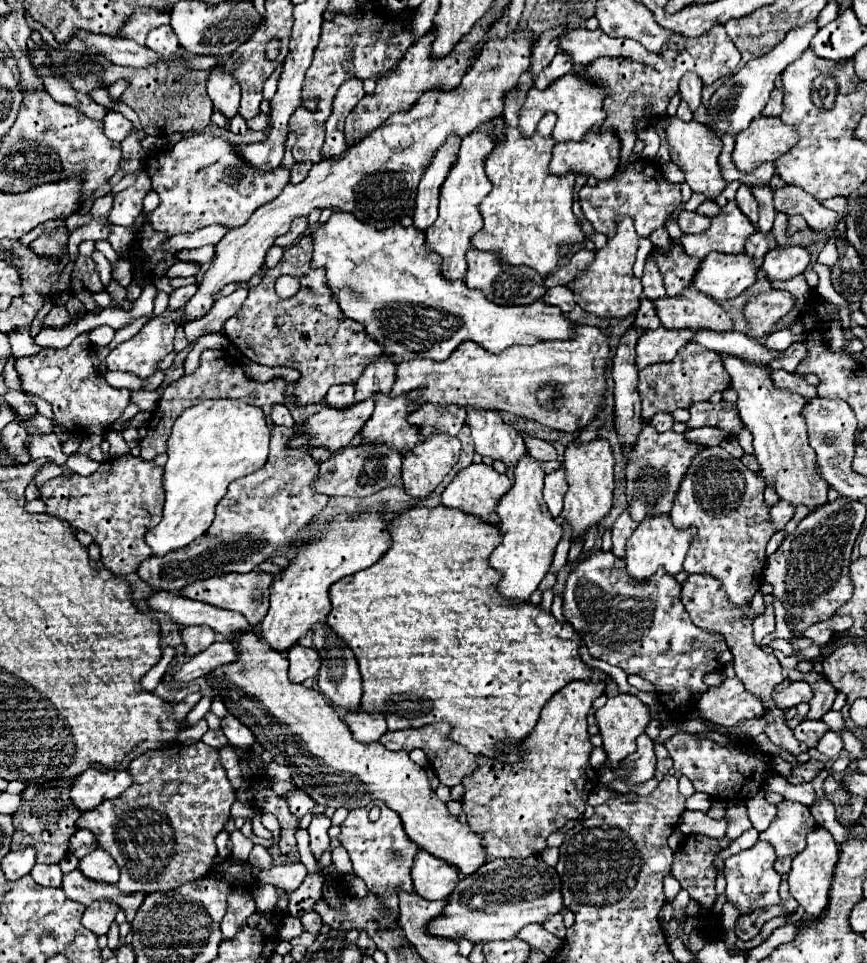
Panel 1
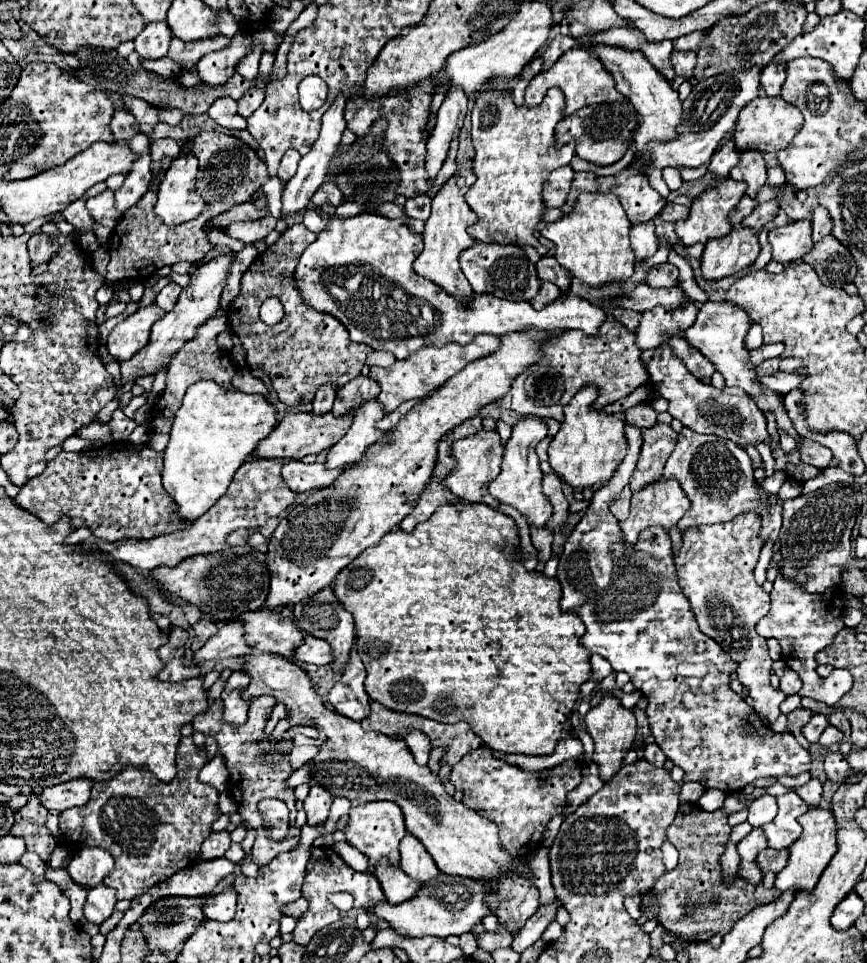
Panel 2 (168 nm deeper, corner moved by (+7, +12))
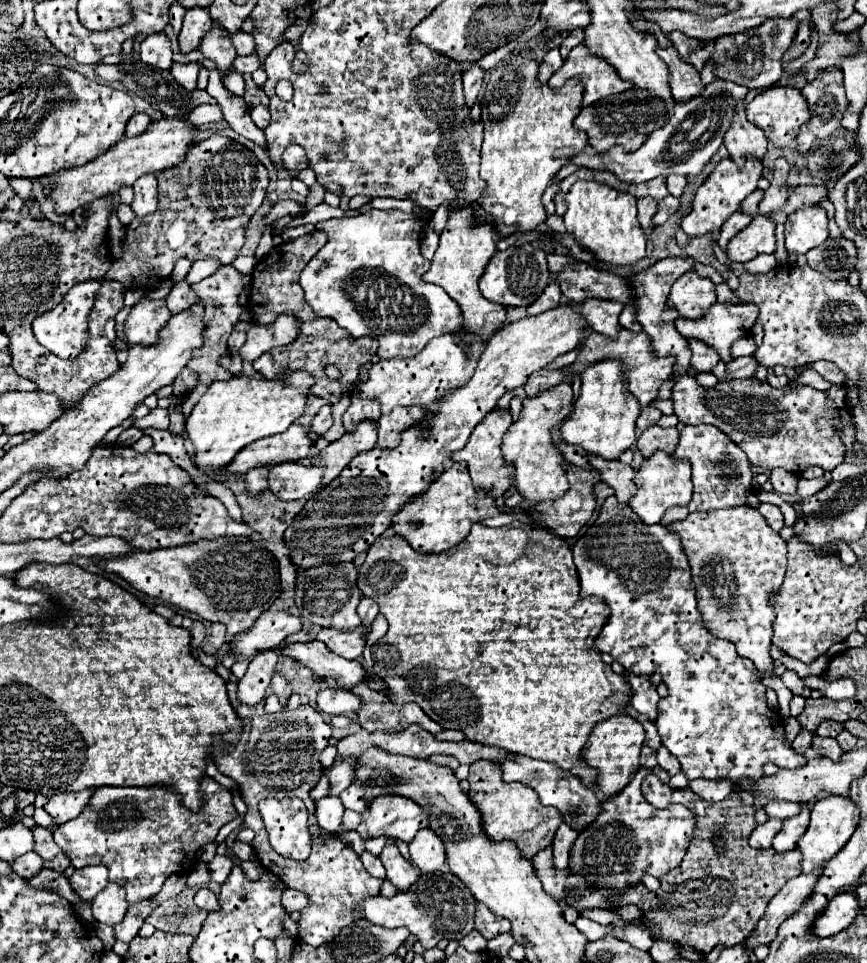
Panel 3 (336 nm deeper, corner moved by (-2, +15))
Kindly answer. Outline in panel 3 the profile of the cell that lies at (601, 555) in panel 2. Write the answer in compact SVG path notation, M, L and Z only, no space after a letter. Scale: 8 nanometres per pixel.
M608 497L600 509L596 523L574 545L574 565L580 577L582 597L602 597L612 615L596 637L594 647L612 655L624 669L634 673L660 673L668 687L668 697L658 703L656 727L662 745L680 761L688 781L704 777L730 777L732 783L748 777L760 779L762 765L774 763L784 769L802 767L806 759L784 743L782 719L766 705L766 687L760 683L760 671L752 661L742 659L730 641L724 641L704 627L700 617L690 565L676 533L664 525L644 525L628 503Z

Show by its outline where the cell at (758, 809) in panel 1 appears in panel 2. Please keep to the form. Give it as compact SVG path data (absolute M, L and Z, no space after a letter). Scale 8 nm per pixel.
M763 794L759 798L755 798L751 804L749 804L749 818L747 822L751 826L763 826L767 822L771 822L777 814L777 802L773 796L769 794Z

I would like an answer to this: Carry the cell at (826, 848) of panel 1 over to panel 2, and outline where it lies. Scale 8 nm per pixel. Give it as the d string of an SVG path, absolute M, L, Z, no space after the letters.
M809 808L809 812L805 812L799 818L799 824L803 826L803 834L799 836L799 840L795 844L791 844L789 862L775 878L775 888L781 890L781 892L785 892L785 890L811 892L815 888L819 876L823 874L827 864L831 862L835 850L837 850L835 848L835 832L837 832L837 828L835 828L835 818L833 818L831 810Z

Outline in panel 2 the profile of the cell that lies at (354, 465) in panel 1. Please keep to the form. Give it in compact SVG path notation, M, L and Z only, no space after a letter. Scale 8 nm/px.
M291 460L291 462L285 462L283 466L283 478L291 490L305 492L311 488L323 488L333 484L339 478L339 474L343 474L343 470L345 468L327 470L323 462L305 464L301 460Z

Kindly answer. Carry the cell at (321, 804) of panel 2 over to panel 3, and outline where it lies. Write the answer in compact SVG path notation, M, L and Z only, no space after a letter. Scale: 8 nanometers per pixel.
M340 755L336 757L336 763L328 769L328 777L332 783L330 795L340 795L354 781L356 761L358 761L358 757L354 757L354 755L350 755L346 759L340 759Z

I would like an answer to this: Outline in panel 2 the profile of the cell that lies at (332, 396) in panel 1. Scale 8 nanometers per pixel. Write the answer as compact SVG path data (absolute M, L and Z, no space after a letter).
M333 384L321 386L313 398L313 414L329 412L335 402L335 392L337 392L337 388L333 388Z

